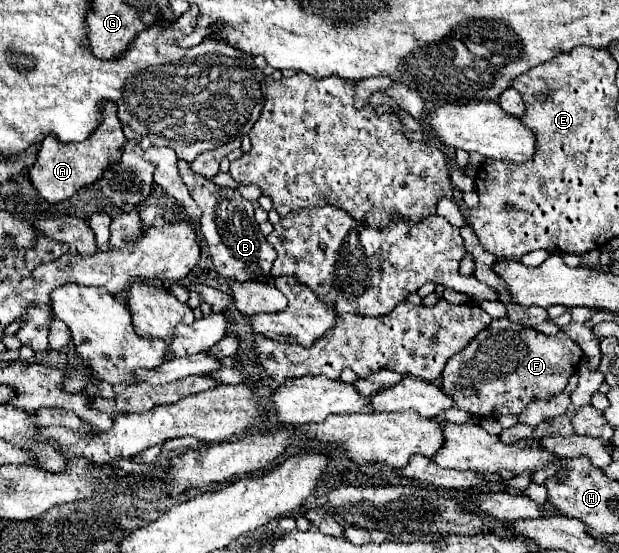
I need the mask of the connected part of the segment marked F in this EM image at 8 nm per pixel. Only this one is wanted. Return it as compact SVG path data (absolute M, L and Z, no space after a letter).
M500 318L492 320L490 326L484 328L460 354L448 360L442 374L442 388L448 396L454 398L460 410L466 410L470 414L478 414L484 418L502 414L522 414L530 402L550 400L560 394L566 388L568 378L576 372L582 354L582 348L572 342L564 332L558 332L556 336L546 336L538 330L514 324L508 318Z

